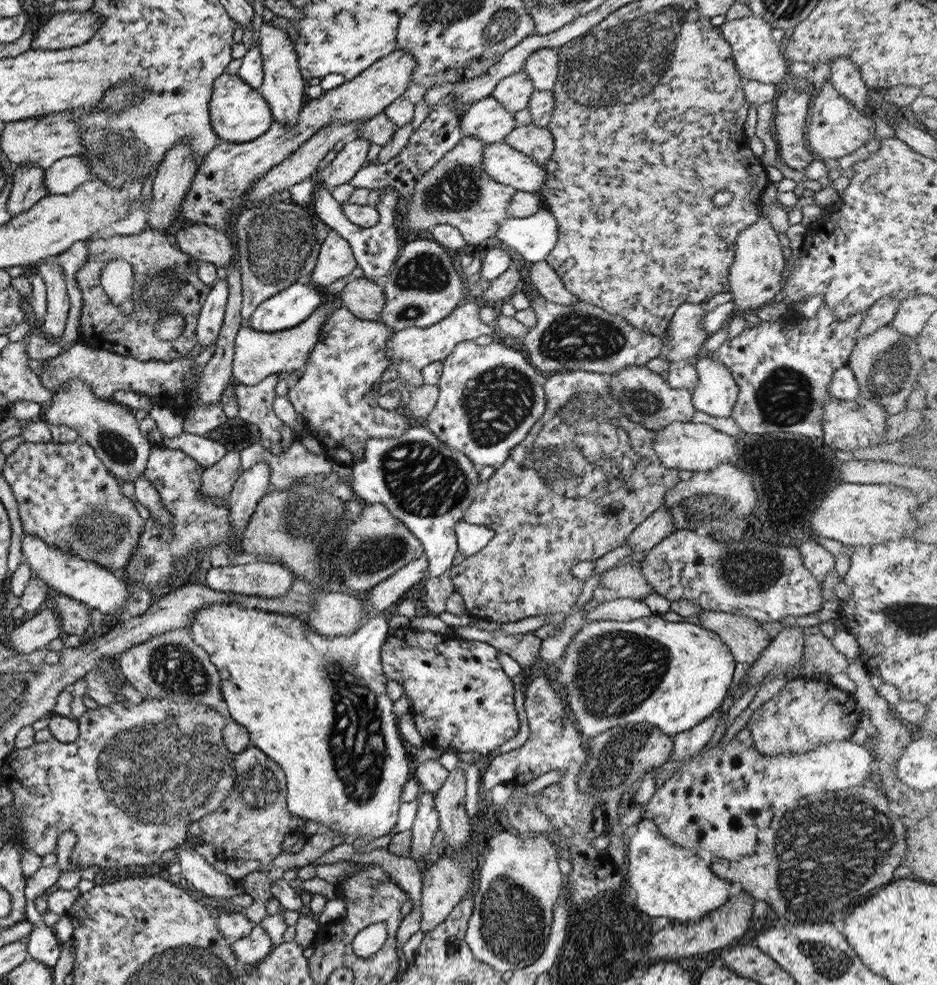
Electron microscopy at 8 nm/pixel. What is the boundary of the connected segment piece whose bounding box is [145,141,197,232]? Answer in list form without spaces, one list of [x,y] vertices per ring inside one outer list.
[[[177,141],[162,158],[161,164],[152,183],[152,203],[147,208],[146,229],[160,231],[177,219],[180,200],[185,196],[187,189],[191,188],[194,173],[196,172],[192,146],[185,141]]]

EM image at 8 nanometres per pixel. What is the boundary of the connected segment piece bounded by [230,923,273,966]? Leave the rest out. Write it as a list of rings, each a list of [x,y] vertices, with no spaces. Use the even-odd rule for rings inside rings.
[[[259,923],[252,926],[247,936],[230,943],[230,949],[236,961],[246,966],[261,961],[264,956],[267,956],[272,947],[267,932]]]

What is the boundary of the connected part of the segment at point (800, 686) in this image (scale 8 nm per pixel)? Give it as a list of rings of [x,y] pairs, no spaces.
[[[795,678],[769,700],[755,709],[745,726],[749,730],[748,742],[759,754],[775,756],[780,752],[807,752],[818,744],[847,740],[856,728],[859,713],[850,694],[826,680]]]

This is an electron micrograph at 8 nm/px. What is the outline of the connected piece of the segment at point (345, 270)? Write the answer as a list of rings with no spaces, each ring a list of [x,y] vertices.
[[[329,229],[326,232],[322,242],[317,244],[316,251],[318,257],[316,258],[315,266],[304,279],[305,283],[311,285],[313,288],[324,289],[331,284],[331,282],[335,282],[337,278],[347,276],[356,266],[356,260],[354,259],[349,243],[344,238],[341,238],[334,230]]]

